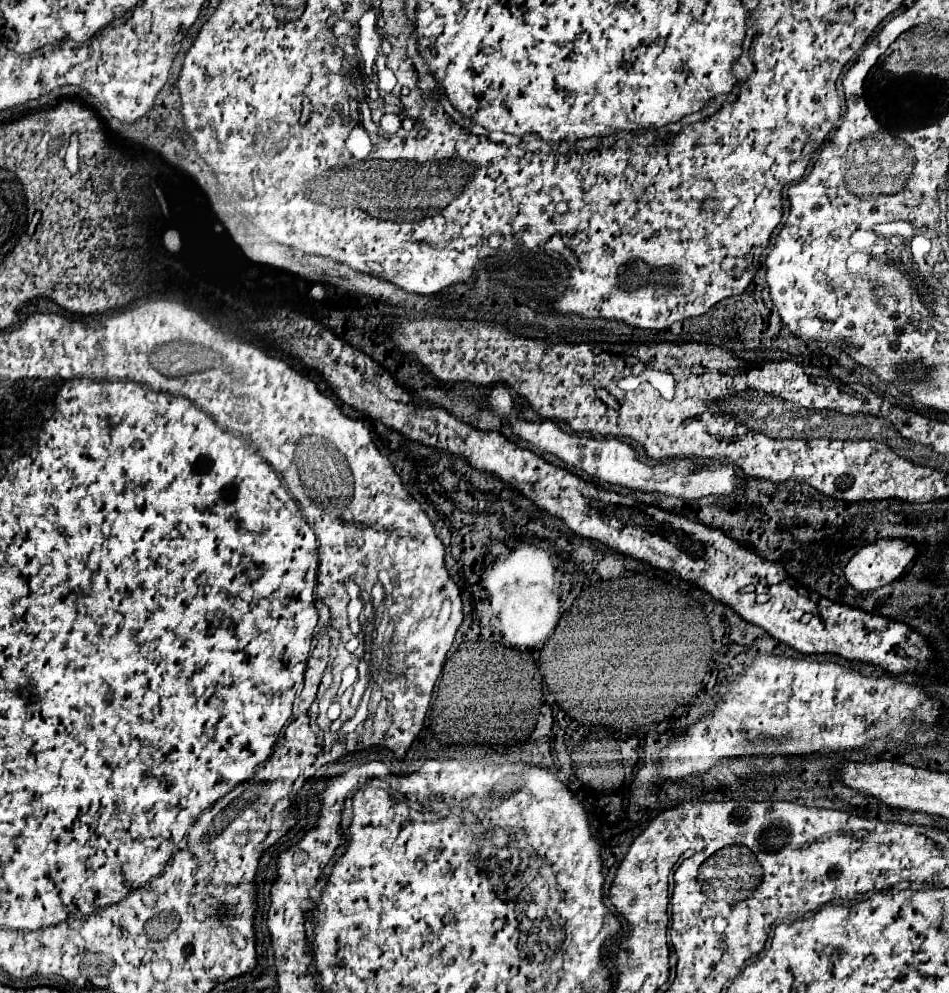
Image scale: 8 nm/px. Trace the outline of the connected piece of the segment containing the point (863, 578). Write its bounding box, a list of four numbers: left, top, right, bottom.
[845,538,917,592]

